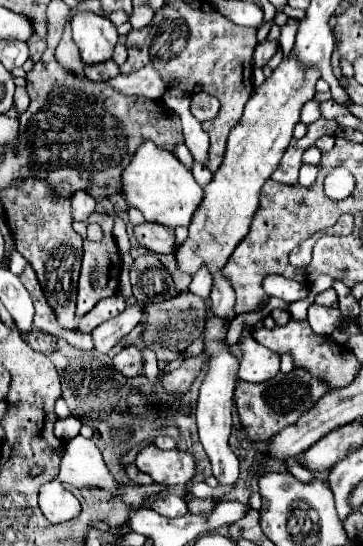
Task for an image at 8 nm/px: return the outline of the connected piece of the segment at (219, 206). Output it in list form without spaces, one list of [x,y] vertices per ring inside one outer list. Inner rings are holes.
[[[292,57],[284,59],[264,85],[256,87],[246,103],[242,119],[228,135],[226,155],[212,181],[204,187],[204,197],[192,217],[190,235],[178,247],[176,261],[190,275],[204,263],[212,273],[226,265],[236,245],[248,233],[250,221],[260,205],[260,189],[272,175],[284,149],[292,139],[292,129],[300,119],[300,109],[314,97],[314,83],[320,77],[314,67],[302,69]]]

